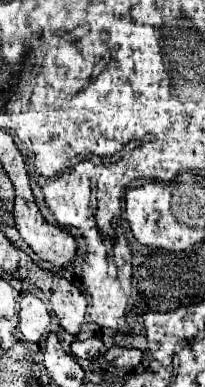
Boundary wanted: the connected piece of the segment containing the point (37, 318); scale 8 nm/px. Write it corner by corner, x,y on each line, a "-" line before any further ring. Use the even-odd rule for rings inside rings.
28,293
20,301
18,317
20,317
20,331
26,337
26,341
40,343
50,327
50,313
46,305
36,295

